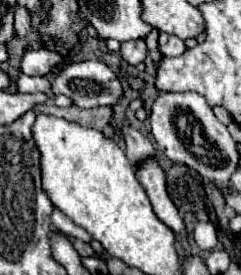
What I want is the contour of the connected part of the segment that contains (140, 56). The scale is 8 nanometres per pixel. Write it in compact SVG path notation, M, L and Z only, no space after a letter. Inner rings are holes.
M142 39L136 41L124 41L120 45L120 55L124 61L128 61L130 65L138 65L140 61L144 61L146 57L146 43Z

